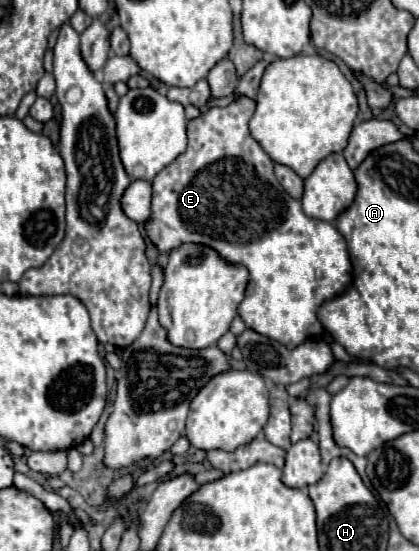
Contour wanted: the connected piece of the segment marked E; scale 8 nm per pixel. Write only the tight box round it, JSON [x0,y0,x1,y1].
[145,97,353,349]

